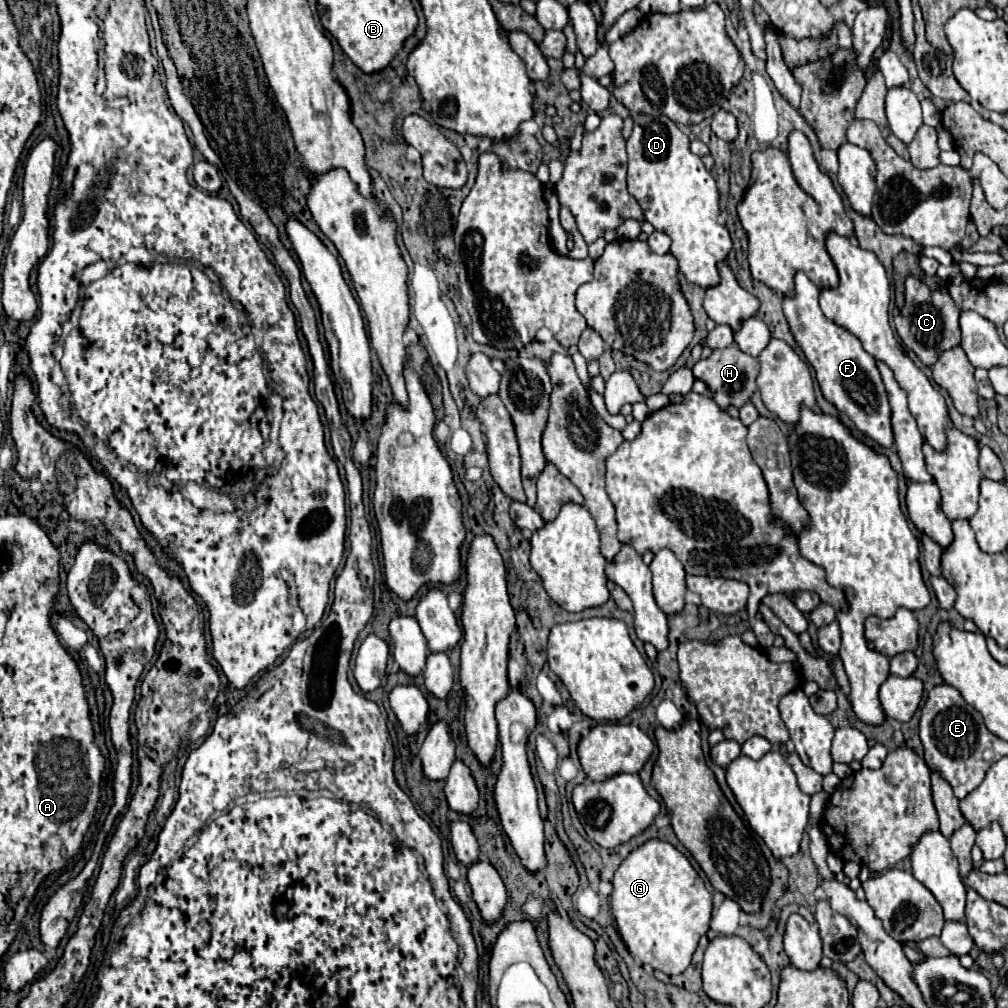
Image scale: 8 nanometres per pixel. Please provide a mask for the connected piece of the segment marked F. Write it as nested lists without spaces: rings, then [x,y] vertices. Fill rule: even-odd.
[[[796,272],[794,296],[782,298],[784,316],[790,324],[792,336],[816,370],[816,380],[822,388],[824,398],[832,402],[838,412],[850,416],[860,432],[864,432],[880,446],[888,448],[894,444],[890,428],[890,406],[880,372],[876,368],[876,360],[862,348],[862,342],[852,332],[844,330],[822,314],[818,306],[818,294],[820,290],[816,288],[816,284],[804,272]]]

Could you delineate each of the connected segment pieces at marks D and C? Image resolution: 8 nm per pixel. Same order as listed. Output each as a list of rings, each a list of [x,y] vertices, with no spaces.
[[[642,114],[628,138],[628,192],[638,200],[644,220],[658,232],[672,238],[670,252],[678,260],[684,278],[704,290],[720,282],[718,264],[728,258],[732,238],[726,226],[718,224],[718,188],[702,160],[688,148],[688,136],[666,116]]]
[[[908,276],[906,278],[906,304],[900,310],[900,314],[894,318],[894,326],[904,346],[910,348],[922,360],[922,364],[932,366],[944,350],[960,344],[958,316],[960,316],[960,310],[954,304],[950,294],[930,290],[920,278]]]

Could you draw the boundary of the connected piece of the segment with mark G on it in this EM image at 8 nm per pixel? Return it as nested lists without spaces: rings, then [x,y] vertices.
[[[648,840],[640,848],[632,850],[630,856],[620,864],[620,868],[612,878],[612,886],[614,886],[610,894],[612,914],[618,922],[622,940],[626,942],[634,960],[650,964],[654,970],[660,970],[664,974],[682,974],[692,962],[692,954],[698,946],[700,936],[704,936],[710,928],[712,894],[706,890],[698,870],[672,844],[660,840]]]

